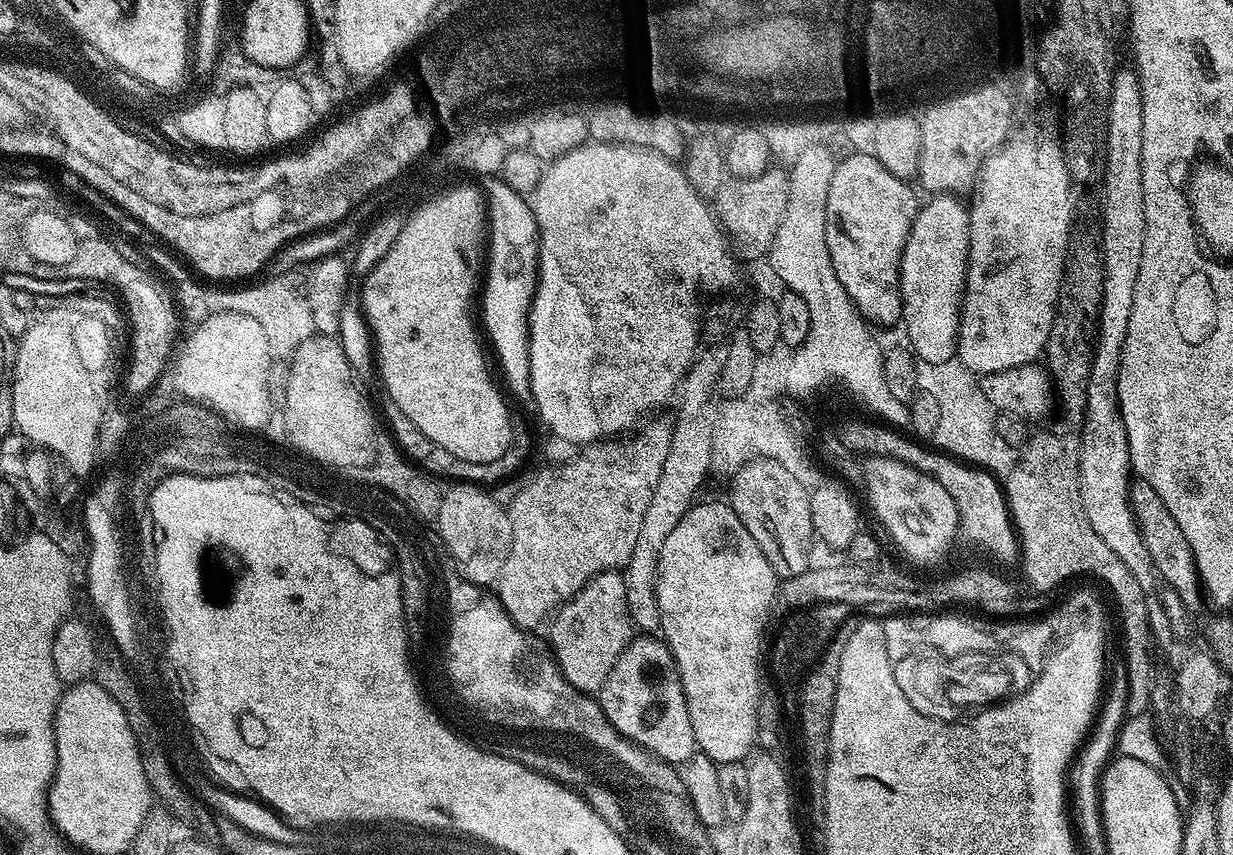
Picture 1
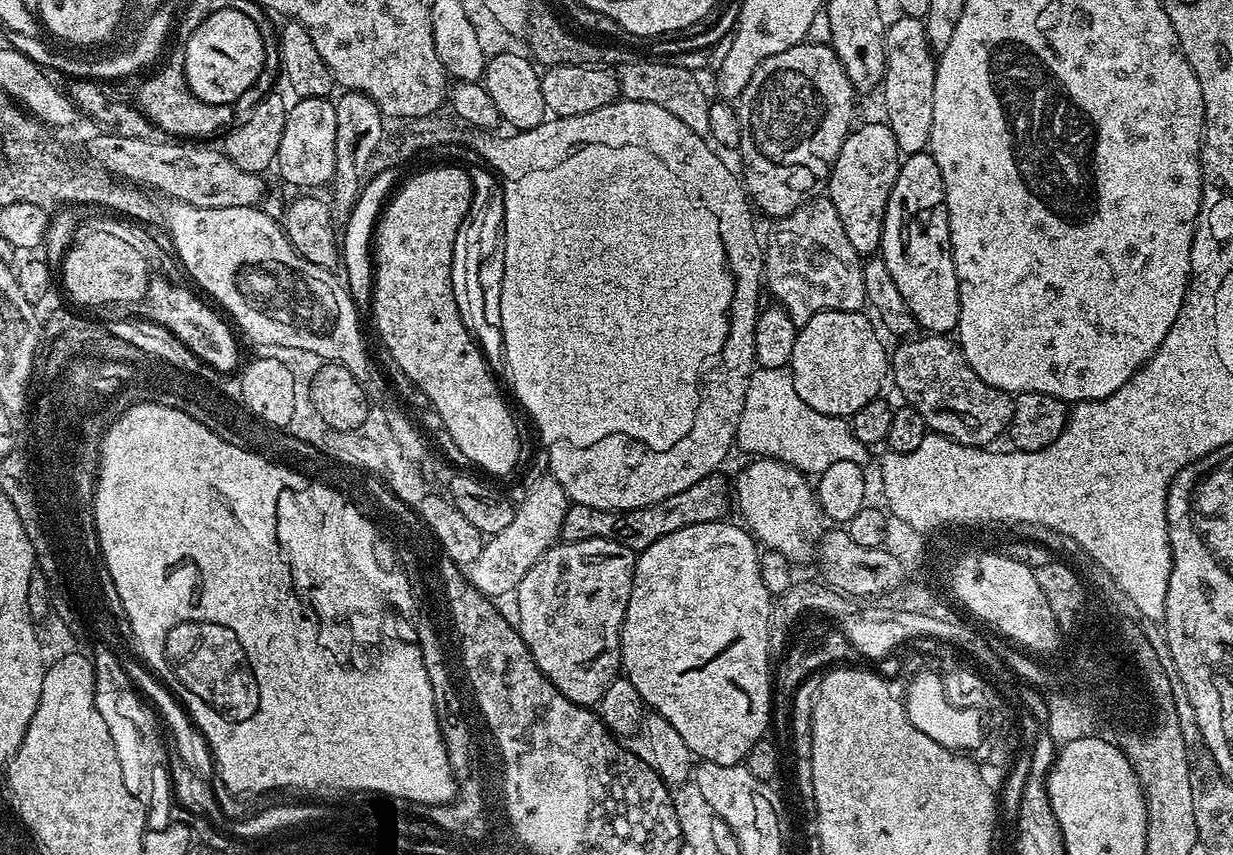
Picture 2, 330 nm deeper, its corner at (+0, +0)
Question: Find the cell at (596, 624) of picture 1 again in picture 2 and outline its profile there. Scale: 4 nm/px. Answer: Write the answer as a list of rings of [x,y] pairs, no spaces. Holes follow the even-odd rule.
[[[606,538],[557,542],[534,562],[516,586],[526,646],[542,674],[570,702],[599,705],[604,689],[621,671],[620,631],[630,602],[637,553]]]

